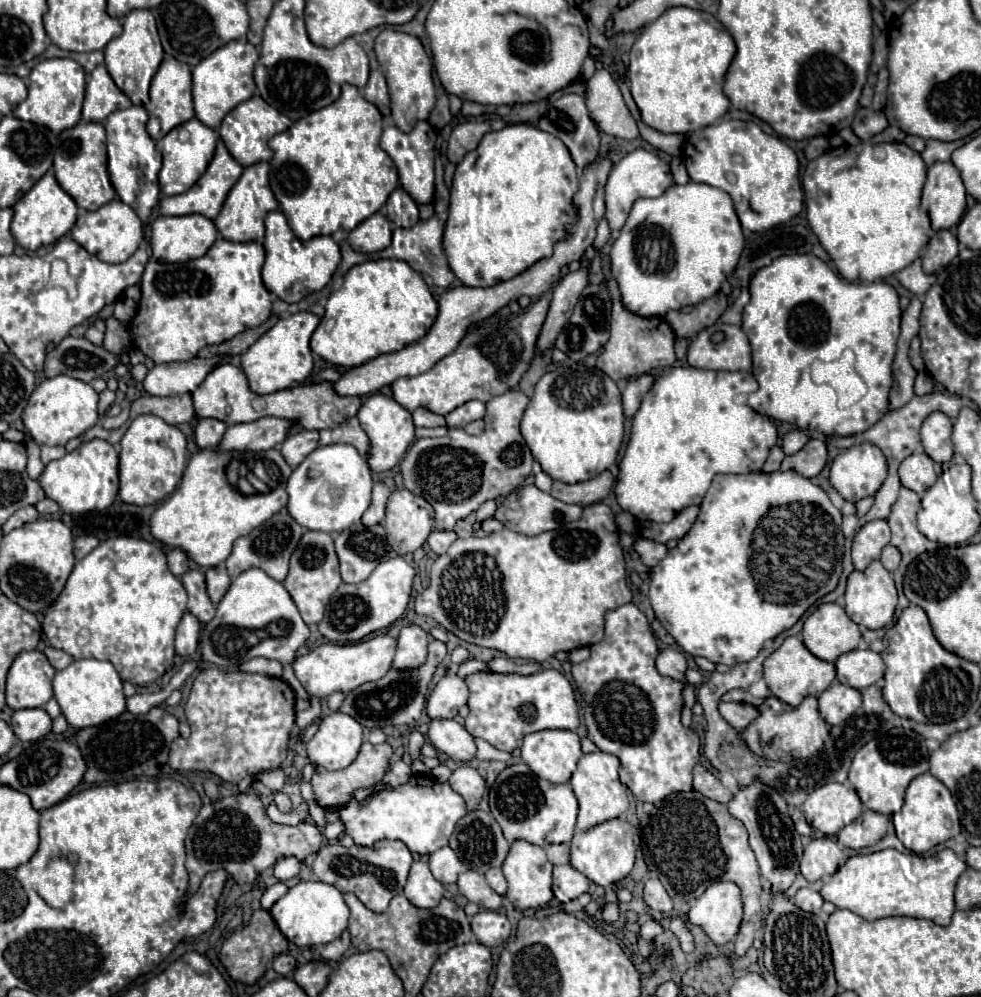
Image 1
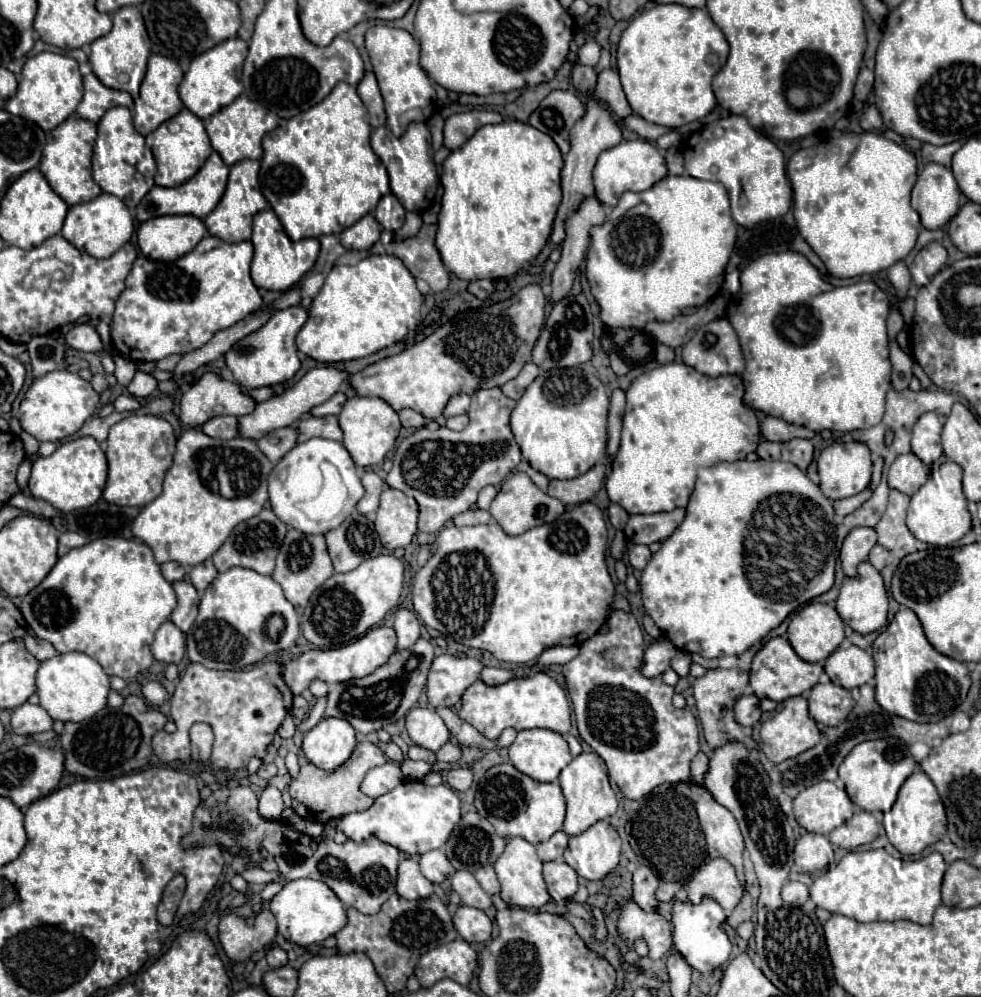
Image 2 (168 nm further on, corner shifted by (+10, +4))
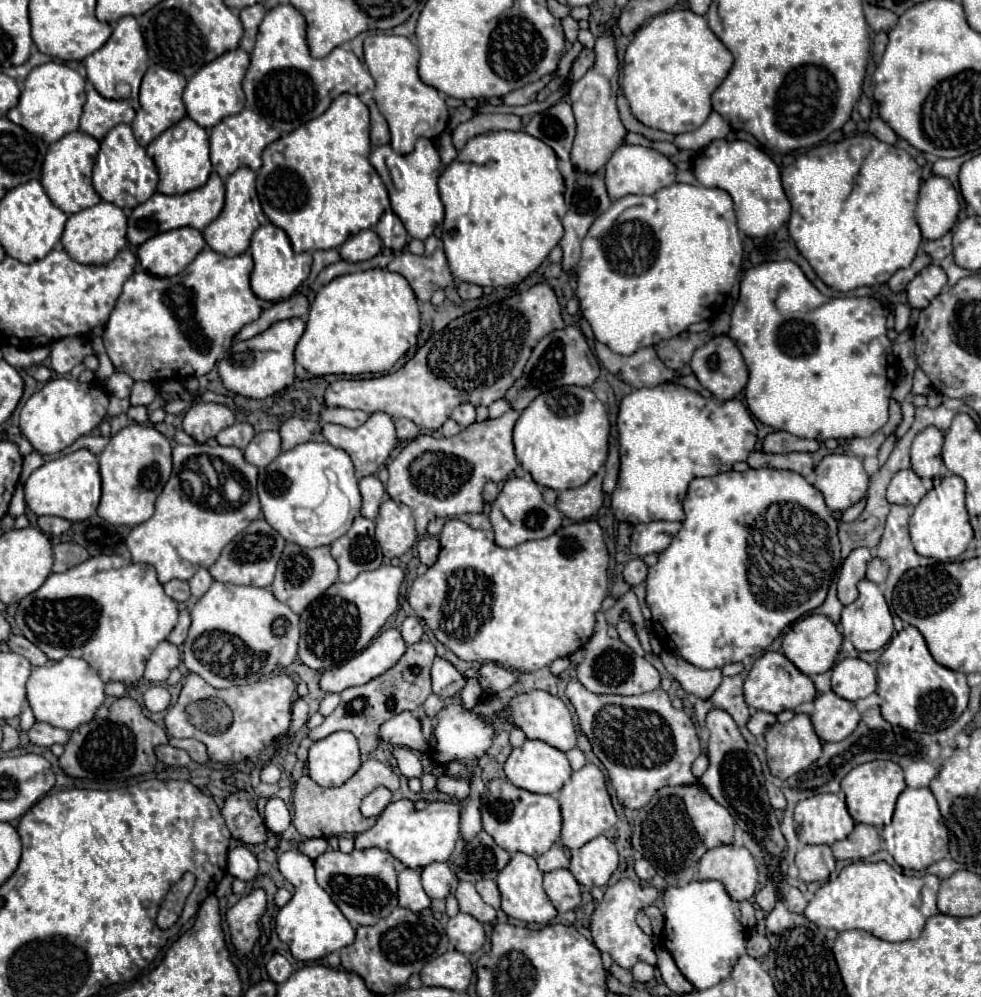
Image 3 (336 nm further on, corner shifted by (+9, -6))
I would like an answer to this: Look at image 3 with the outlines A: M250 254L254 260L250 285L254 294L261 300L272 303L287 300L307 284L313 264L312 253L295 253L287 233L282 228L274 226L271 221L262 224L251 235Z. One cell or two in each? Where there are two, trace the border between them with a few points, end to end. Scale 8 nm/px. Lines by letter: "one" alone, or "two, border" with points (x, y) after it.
A: one

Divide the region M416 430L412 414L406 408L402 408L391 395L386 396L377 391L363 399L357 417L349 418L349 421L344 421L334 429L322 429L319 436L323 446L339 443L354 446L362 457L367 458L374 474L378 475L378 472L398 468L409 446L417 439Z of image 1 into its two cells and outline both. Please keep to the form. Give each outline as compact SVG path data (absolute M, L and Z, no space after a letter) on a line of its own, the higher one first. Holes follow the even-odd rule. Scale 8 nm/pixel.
M377 391L363 399L357 417L371 443L371 455L367 459L371 470L376 475L390 468L396 470L409 446L417 439L415 434L417 427L414 425L412 414L406 408L402 408L391 395L386 396Z
M358 417L349 418L342 425L335 426L334 429L322 429L319 431L320 444L329 446L334 444L352 445L362 457L371 455L371 443L364 429L359 423Z

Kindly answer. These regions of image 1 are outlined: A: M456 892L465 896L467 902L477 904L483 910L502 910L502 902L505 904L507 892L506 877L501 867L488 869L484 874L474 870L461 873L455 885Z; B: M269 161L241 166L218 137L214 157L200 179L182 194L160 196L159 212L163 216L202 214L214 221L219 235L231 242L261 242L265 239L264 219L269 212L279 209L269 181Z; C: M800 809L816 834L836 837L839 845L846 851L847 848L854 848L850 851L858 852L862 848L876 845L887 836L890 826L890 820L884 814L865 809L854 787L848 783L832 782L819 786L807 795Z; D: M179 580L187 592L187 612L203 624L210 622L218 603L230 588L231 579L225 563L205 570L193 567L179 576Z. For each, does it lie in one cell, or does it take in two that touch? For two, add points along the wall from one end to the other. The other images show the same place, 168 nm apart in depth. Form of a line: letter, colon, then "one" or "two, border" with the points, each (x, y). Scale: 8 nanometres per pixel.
A: two, border (483, 874), (485, 881), (503, 898)
B: two, border (243, 167), (239, 177), (226, 194), (214, 220)
C: two, border (865, 809), (857, 818), (844, 825), (836, 833), (836, 836)
D: two, border (204, 570), (207, 595), (216, 605)

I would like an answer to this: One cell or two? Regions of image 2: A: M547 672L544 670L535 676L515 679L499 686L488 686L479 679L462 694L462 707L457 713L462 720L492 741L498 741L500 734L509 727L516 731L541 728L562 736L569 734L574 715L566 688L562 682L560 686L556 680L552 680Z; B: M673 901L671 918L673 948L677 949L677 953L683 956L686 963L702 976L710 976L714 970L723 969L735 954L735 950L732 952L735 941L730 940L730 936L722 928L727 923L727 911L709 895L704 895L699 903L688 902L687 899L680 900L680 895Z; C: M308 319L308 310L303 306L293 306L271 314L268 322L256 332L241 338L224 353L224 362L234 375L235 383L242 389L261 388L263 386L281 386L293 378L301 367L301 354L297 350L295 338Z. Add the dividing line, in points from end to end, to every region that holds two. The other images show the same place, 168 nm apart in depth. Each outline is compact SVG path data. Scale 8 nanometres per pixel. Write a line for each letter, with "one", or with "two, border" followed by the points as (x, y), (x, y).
A: one
B: one
C: one

